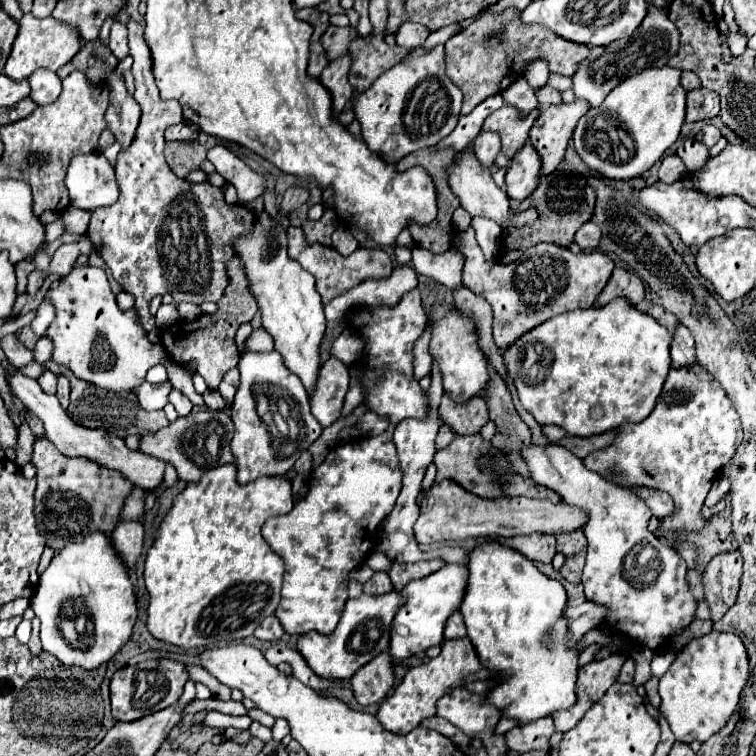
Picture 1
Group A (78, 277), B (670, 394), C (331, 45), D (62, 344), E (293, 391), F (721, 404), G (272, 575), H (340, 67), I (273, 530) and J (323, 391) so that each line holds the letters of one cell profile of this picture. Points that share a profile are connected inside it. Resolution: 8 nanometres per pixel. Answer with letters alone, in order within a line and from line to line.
A D
B F
C
E
G
H
I
J

